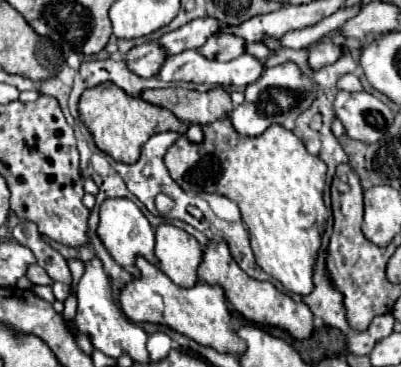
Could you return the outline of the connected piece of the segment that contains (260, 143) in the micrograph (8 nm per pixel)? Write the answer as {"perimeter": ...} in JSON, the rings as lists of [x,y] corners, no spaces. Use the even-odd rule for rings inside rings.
{"perimeter":[[[229,118],[217,120],[213,124],[203,126],[205,140],[201,144],[193,142],[179,142],[171,146],[173,152],[179,150],[181,158],[171,158],[171,150],[167,152],[167,168],[171,170],[171,176],[183,190],[195,192],[195,194],[221,194],[229,200],[233,200],[243,216],[243,222],[247,224],[251,232],[251,248],[255,254],[257,264],[275,280],[279,280],[285,290],[307,296],[313,292],[313,270],[317,266],[319,246],[321,246],[321,234],[325,230],[327,222],[327,208],[323,204],[323,188],[325,188],[325,172],[327,166],[319,156],[313,156],[305,150],[305,144],[283,126],[269,126],[265,134],[259,138],[243,138],[231,130]]]}

